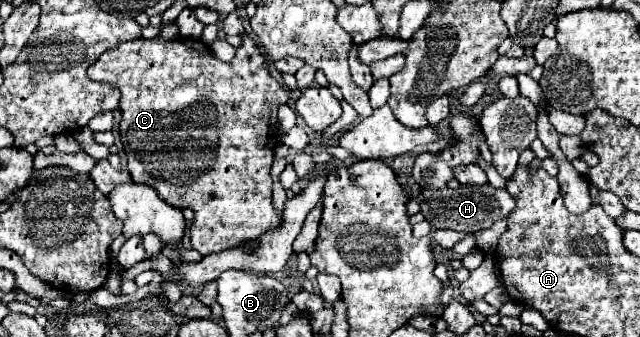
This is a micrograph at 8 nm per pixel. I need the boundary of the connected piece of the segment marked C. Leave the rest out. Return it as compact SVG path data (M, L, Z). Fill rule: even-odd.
M154 37L126 41L104 51L88 75L94 81L106 81L120 89L120 137L128 157L130 177L136 183L154 187L166 203L194 211L190 241L200 255L230 249L246 239L256 239L262 231L270 231L270 227L278 227L280 217L272 207L274 181L270 177L270 165L274 145L278 143L276 111L278 105L288 101L288 93L270 77L266 59L250 37L242 41L230 63L216 59L202 39L164 41L162 37Z

